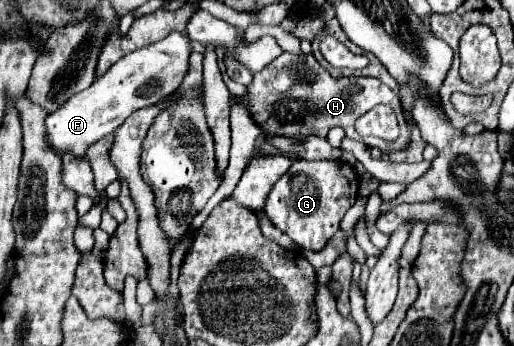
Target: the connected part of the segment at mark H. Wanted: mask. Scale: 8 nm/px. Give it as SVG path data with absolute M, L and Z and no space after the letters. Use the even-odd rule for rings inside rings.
M281 53L271 65L267 65L263 71L253 75L253 81L247 87L245 97L235 97L239 103L243 103L251 115L251 119L267 133L267 135L321 135L325 137L331 127L343 127L349 139L363 141L369 148L376 147L383 153L390 150L400 151L407 149L409 145L409 131L405 125L405 118L401 103L397 95L383 85L379 79L373 77L331 77L311 55L305 57L305 53ZM385 103L393 107L400 123L400 135L397 141L375 142L374 137L359 137L355 131L355 121L375 105ZM307 113L313 115L307 125L301 125L301 117Z

